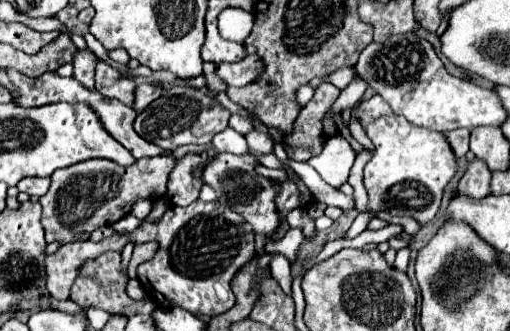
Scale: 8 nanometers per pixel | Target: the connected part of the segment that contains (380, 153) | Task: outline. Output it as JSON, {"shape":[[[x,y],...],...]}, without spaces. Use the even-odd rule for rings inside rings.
{"shape":[[[379,95],[361,99],[353,107],[353,115],[359,117],[367,137],[373,141],[375,155],[365,165],[363,181],[369,195],[367,211],[359,213],[355,229],[351,225],[351,229],[345,233],[345,239],[359,235],[371,221],[371,215],[377,211],[389,211],[391,215],[399,217],[413,217],[421,225],[429,223],[439,209],[445,185],[451,181],[457,169],[457,159],[451,147],[445,143],[445,137],[437,131],[417,127],[407,119],[401,119],[401,115],[393,115],[389,105]]]}

